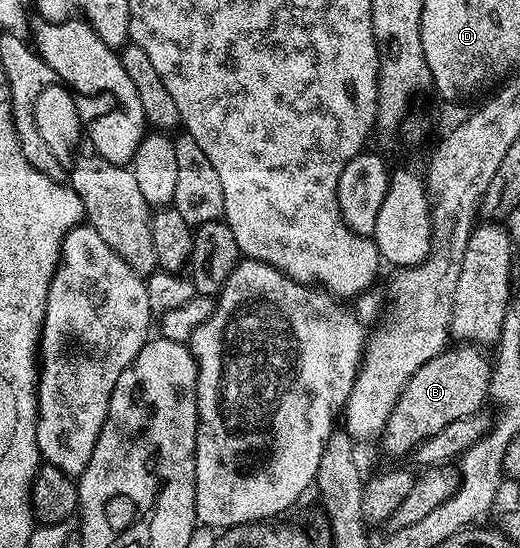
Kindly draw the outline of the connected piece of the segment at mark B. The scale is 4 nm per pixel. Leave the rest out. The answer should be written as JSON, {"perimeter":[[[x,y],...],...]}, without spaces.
{"perimeter":[[[476,345],[449,346],[438,357],[426,361],[426,365],[422,365],[422,369],[418,369],[418,373],[410,377],[378,439],[378,443],[384,446],[386,454],[407,456],[415,451],[422,441],[426,441],[426,437],[434,437],[434,433],[446,429],[450,421],[458,421],[458,417],[473,415],[485,406],[483,403],[488,399],[488,386],[492,380],[492,365],[489,356],[484,356],[480,351],[483,350]]]}

